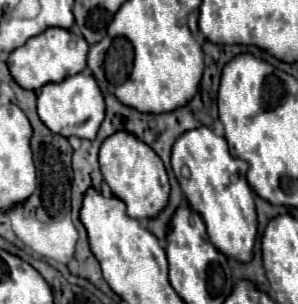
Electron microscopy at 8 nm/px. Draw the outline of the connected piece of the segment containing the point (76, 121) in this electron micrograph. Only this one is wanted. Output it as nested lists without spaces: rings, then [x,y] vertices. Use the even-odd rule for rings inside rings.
[[[81,72],[81,74],[65,78],[59,84],[55,84],[55,82],[45,84],[37,94],[37,112],[39,112],[39,118],[43,120],[43,124],[51,132],[61,134],[65,138],[79,136],[79,138],[93,140],[105,118],[105,102],[103,102],[103,94],[95,82],[95,78],[91,74]]]

